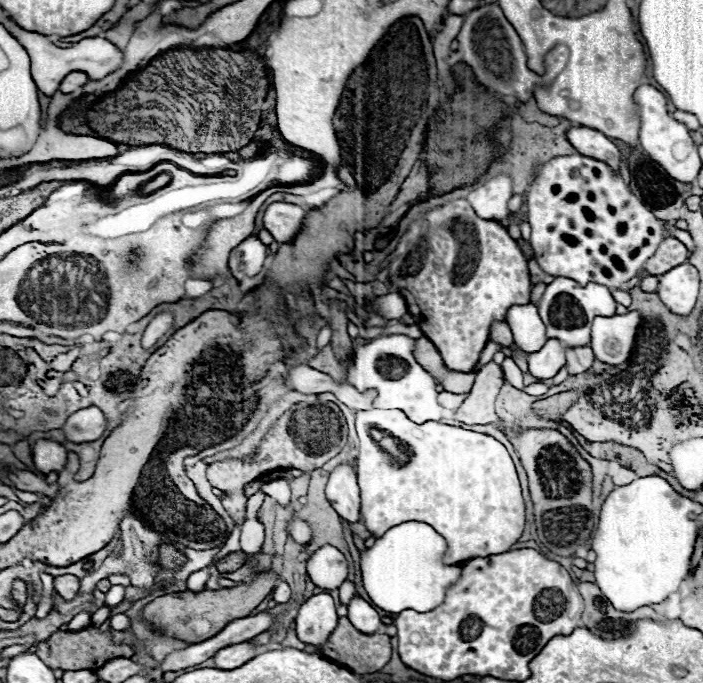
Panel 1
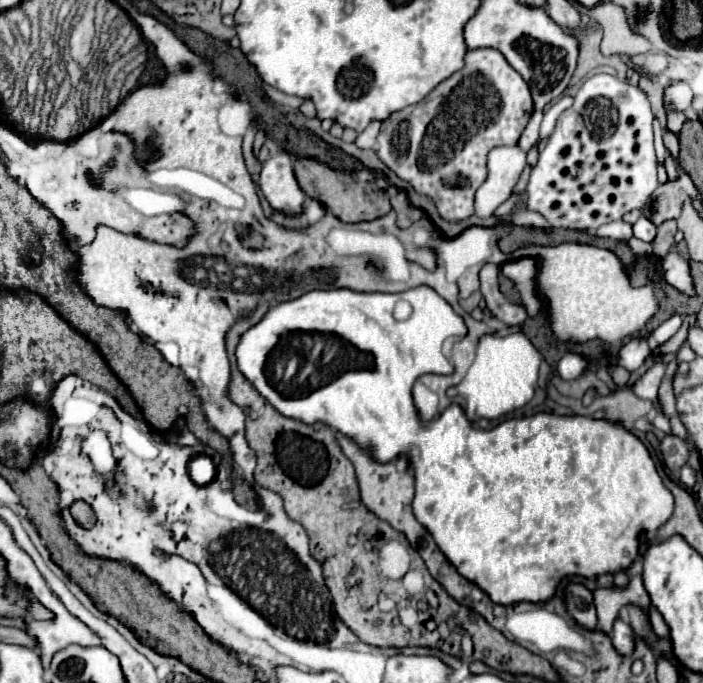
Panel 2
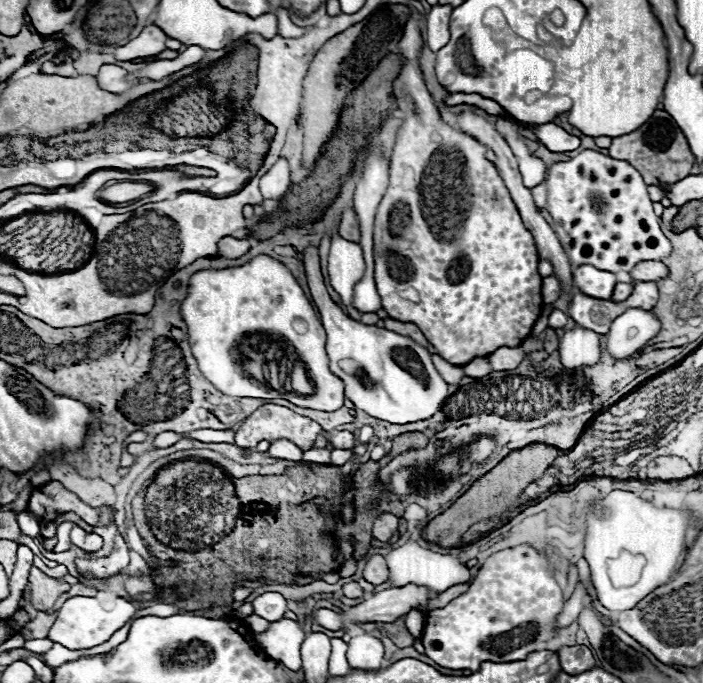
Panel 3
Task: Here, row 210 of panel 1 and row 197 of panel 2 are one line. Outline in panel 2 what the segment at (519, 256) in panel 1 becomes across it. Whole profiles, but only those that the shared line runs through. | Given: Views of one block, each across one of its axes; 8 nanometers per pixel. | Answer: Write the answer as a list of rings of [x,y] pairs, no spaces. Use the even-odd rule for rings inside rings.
[[[496,48],[470,50],[464,68],[418,104],[382,122],[376,154],[398,178],[428,196],[446,222],[462,222],[474,214],[474,194],[486,180],[488,152],[496,146],[516,146],[532,110],[528,84]]]

